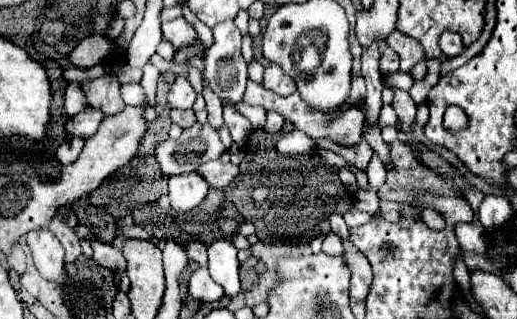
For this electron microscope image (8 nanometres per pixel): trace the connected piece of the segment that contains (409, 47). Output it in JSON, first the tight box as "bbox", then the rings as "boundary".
{"bbox":[386,30,426,72],"boundary":[[[394,30],[394,34],[390,34],[386,38],[386,44],[390,48],[394,48],[394,52],[400,56],[400,70],[406,72],[414,66],[414,62],[420,62],[420,60],[426,60],[424,58],[424,52],[422,52],[422,46],[410,38],[410,36],[404,36],[402,32]]]}

